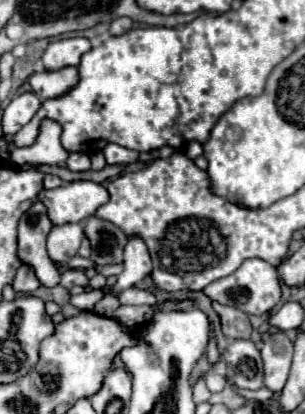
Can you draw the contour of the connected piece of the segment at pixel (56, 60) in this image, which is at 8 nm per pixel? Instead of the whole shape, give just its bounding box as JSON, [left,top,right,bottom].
[42,37,92,71]

